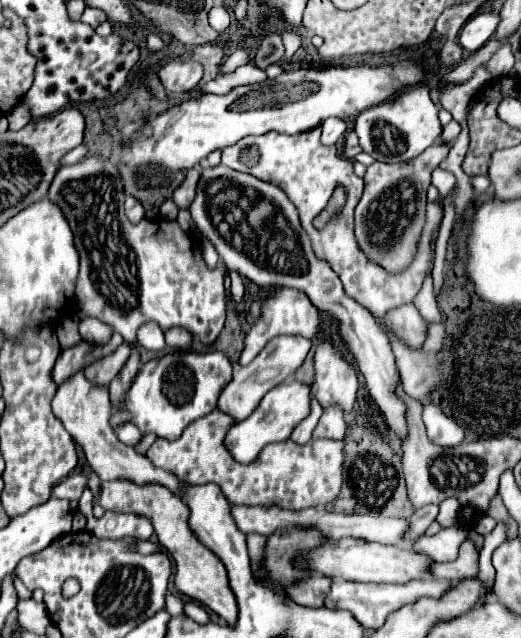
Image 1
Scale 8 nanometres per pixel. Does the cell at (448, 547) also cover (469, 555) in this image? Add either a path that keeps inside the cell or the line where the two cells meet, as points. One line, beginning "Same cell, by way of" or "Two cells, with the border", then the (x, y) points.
Two cells, with the border (435, 562), (448, 562), (456, 559), (459, 553), (459, 548), (468, 539)

